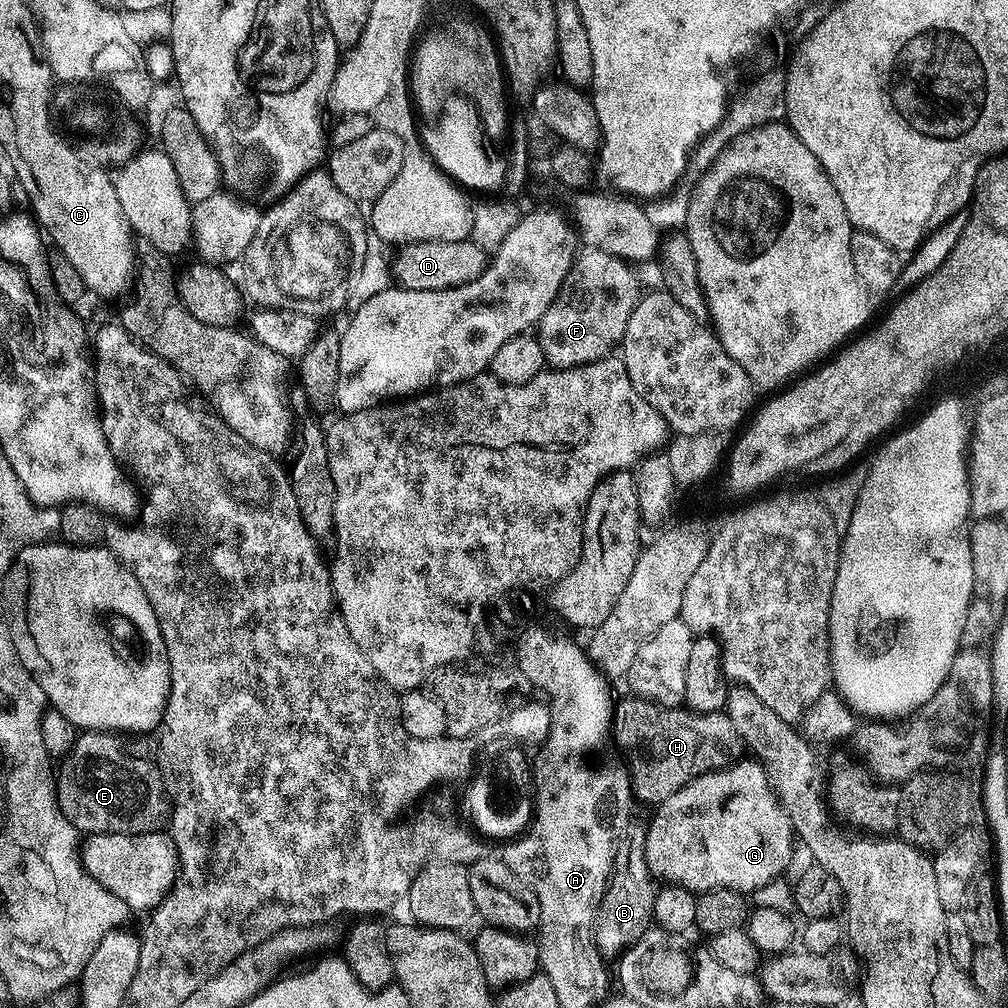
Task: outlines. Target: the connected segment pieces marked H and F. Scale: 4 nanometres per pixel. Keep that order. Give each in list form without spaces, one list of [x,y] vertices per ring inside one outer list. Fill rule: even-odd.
[[[627,698],[614,710],[614,738],[628,751],[632,790],[637,801],[661,804],[694,778],[728,768],[745,755],[744,739],[723,711],[693,712],[687,707],[661,708],[648,700]]]
[[[589,247],[581,251],[572,261],[572,268],[566,274],[564,286],[555,302],[548,307],[538,325],[538,339],[542,346],[545,365],[552,370],[580,368],[583,364],[593,364],[613,355],[612,347],[619,345],[626,334],[626,322],[640,301],[642,287],[632,273],[633,265],[618,256],[611,256],[602,250]]]

